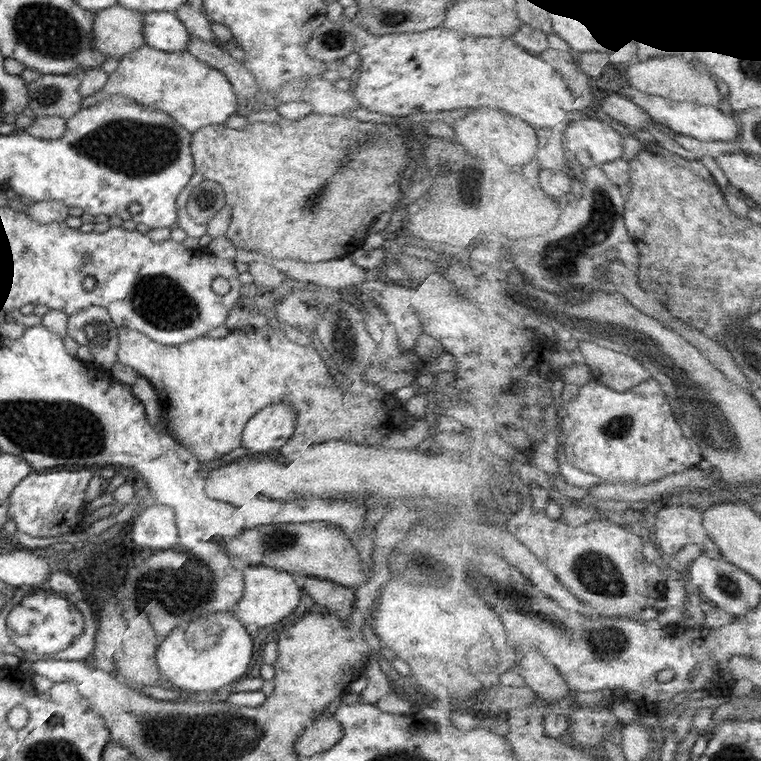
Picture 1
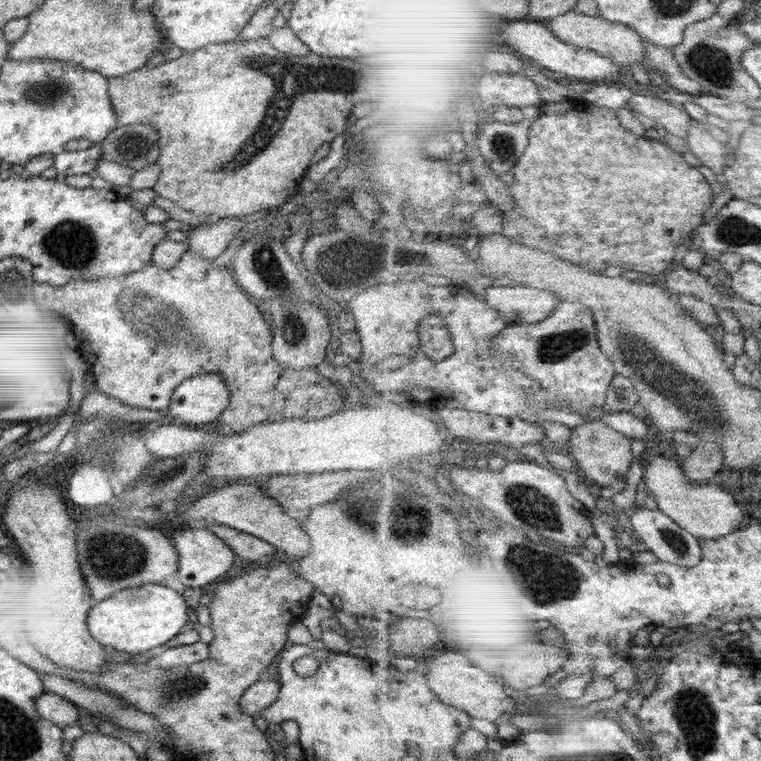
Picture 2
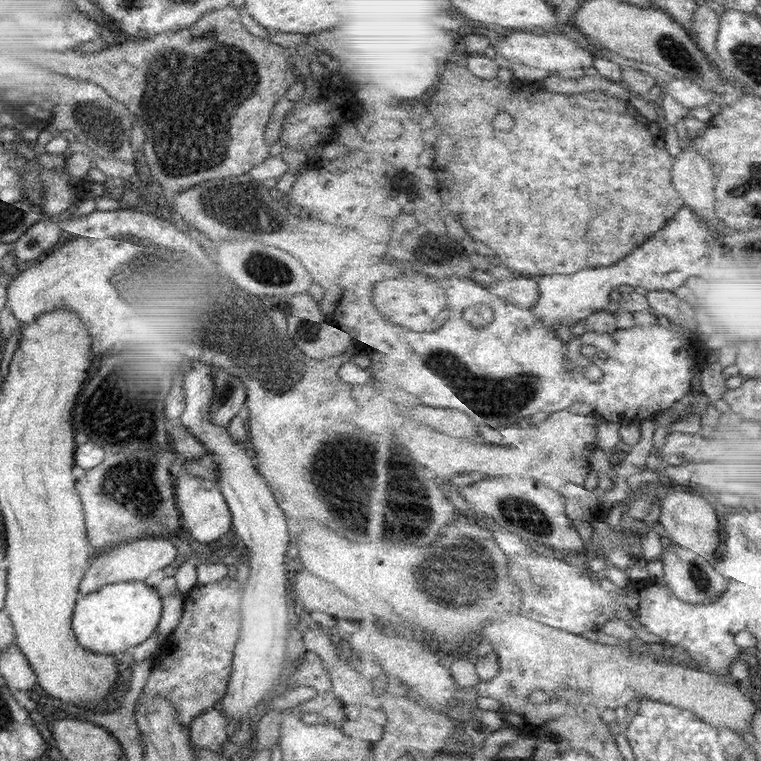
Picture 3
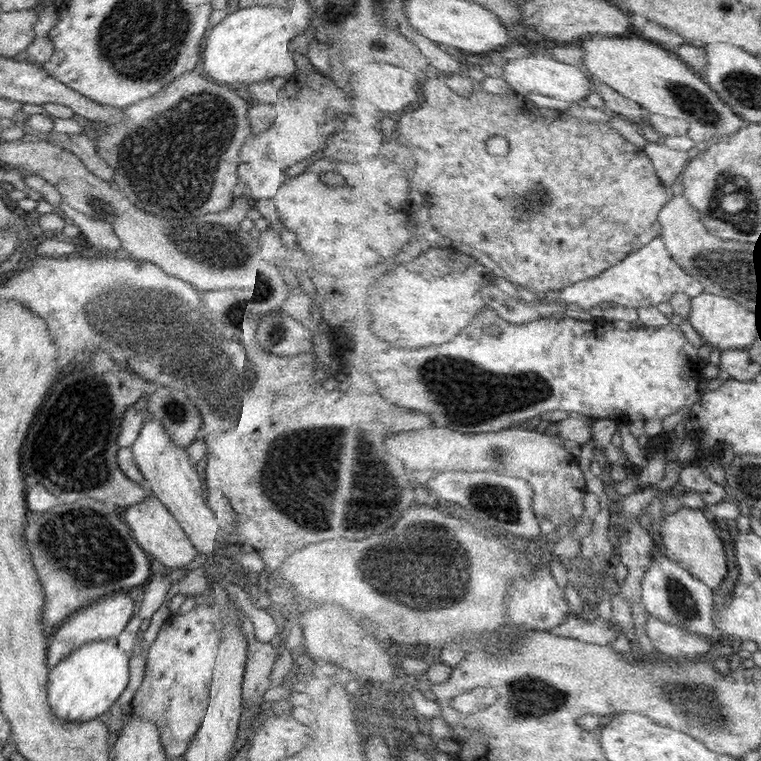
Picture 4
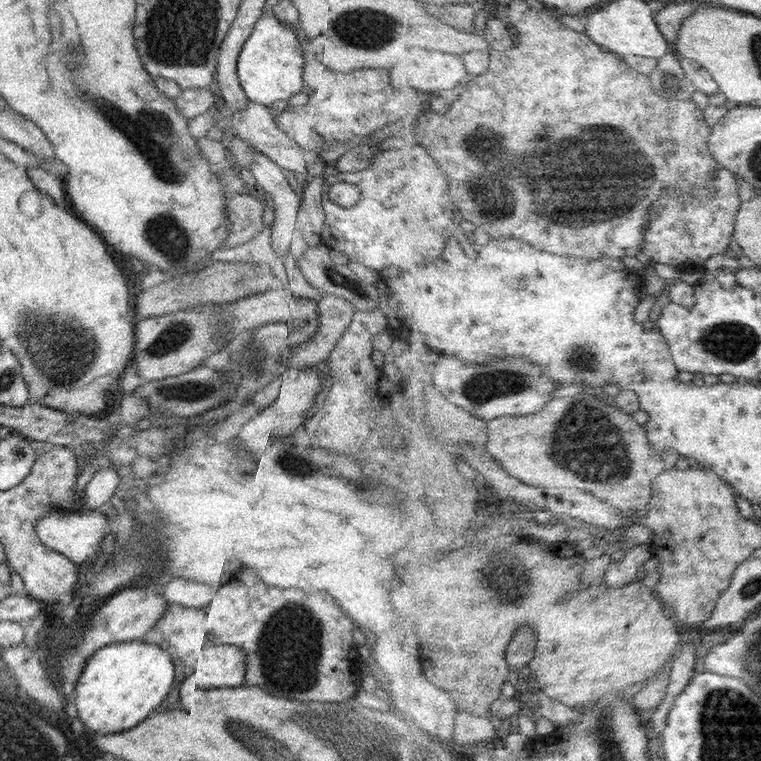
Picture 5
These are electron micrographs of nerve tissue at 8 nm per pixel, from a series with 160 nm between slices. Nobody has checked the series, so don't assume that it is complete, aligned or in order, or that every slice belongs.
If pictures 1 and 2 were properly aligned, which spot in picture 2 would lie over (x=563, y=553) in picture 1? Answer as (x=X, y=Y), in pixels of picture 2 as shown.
(x=492, y=489)

